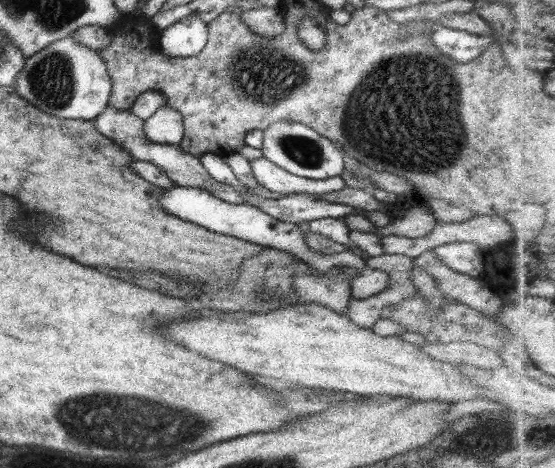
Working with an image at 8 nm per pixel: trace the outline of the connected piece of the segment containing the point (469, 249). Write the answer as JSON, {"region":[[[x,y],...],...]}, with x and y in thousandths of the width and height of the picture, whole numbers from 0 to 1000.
{"region":[[[818,517],[786,526],[778,532],[782,547],[805,575],[831,588],[863,594],[870,575],[870,530],[849,517]]]}

